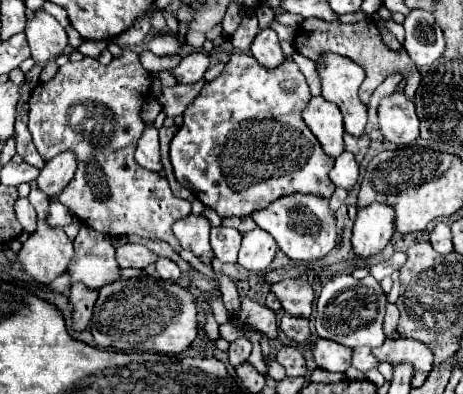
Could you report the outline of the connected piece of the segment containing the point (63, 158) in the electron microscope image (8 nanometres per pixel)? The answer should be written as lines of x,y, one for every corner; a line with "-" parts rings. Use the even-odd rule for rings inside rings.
71,151
55,155
51,161
45,163
45,167
37,177
39,189
47,197
57,197
63,191
63,187
67,187
67,183
73,179
75,169
77,169
77,157

